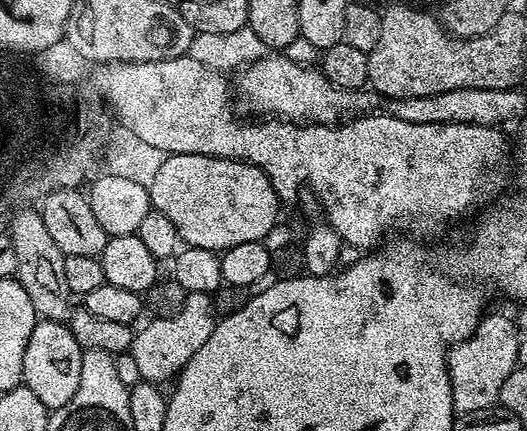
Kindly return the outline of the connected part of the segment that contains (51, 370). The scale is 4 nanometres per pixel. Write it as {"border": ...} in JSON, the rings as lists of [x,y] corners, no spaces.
{"border":[[[39,319],[24,350],[23,385],[32,390],[32,394],[36,394],[36,398],[40,398],[46,408],[53,410],[67,407],[72,402],[72,394],[76,394],[76,386],[80,386],[83,351],[65,323]]]}

